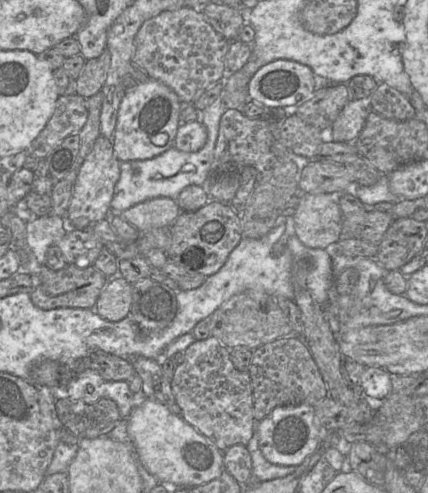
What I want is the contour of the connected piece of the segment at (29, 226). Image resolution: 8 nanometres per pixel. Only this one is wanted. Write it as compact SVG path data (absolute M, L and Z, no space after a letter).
M22 209L26 222L26 243L30 253L40 265L44 265L47 250L68 231L66 217L47 214L42 217L31 215Z

